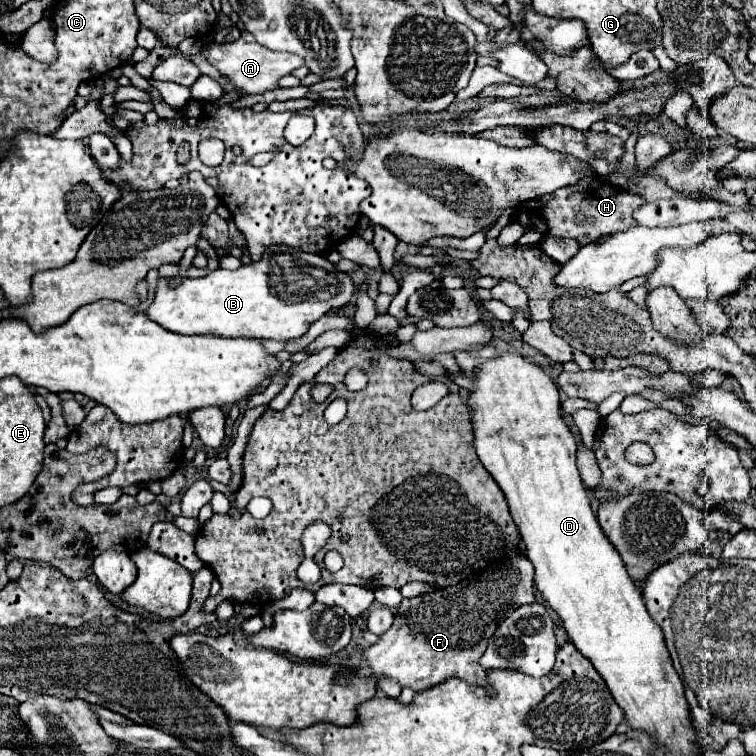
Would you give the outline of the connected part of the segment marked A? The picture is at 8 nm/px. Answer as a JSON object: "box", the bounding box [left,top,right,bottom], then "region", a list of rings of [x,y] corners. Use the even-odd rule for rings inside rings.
{"box":[201,31,303,93],"region":[[[243,31],[239,39],[231,43],[209,43],[201,49],[201,55],[211,63],[225,79],[229,79],[243,93],[265,93],[269,89],[277,89],[277,81],[289,75],[293,69],[303,65],[303,59],[293,53],[277,53],[269,51],[251,37],[251,33]]]}

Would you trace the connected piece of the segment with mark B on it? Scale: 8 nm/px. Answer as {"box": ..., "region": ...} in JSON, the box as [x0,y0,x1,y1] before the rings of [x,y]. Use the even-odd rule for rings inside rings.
{"box":[147,249,355,341],"region":[[[267,249],[261,261],[241,265],[235,271],[219,267],[199,279],[187,277],[175,289],[169,289],[167,281],[159,279],[155,301],[147,313],[161,327],[181,335],[255,337],[275,341],[299,339],[307,333],[311,323],[329,311],[351,305],[355,297],[353,277],[344,272],[335,272],[342,292],[340,297],[333,296],[333,285],[337,285],[337,281],[331,281],[331,271],[321,271],[323,265],[327,265],[327,261],[315,253],[273,253],[273,249]]]}

